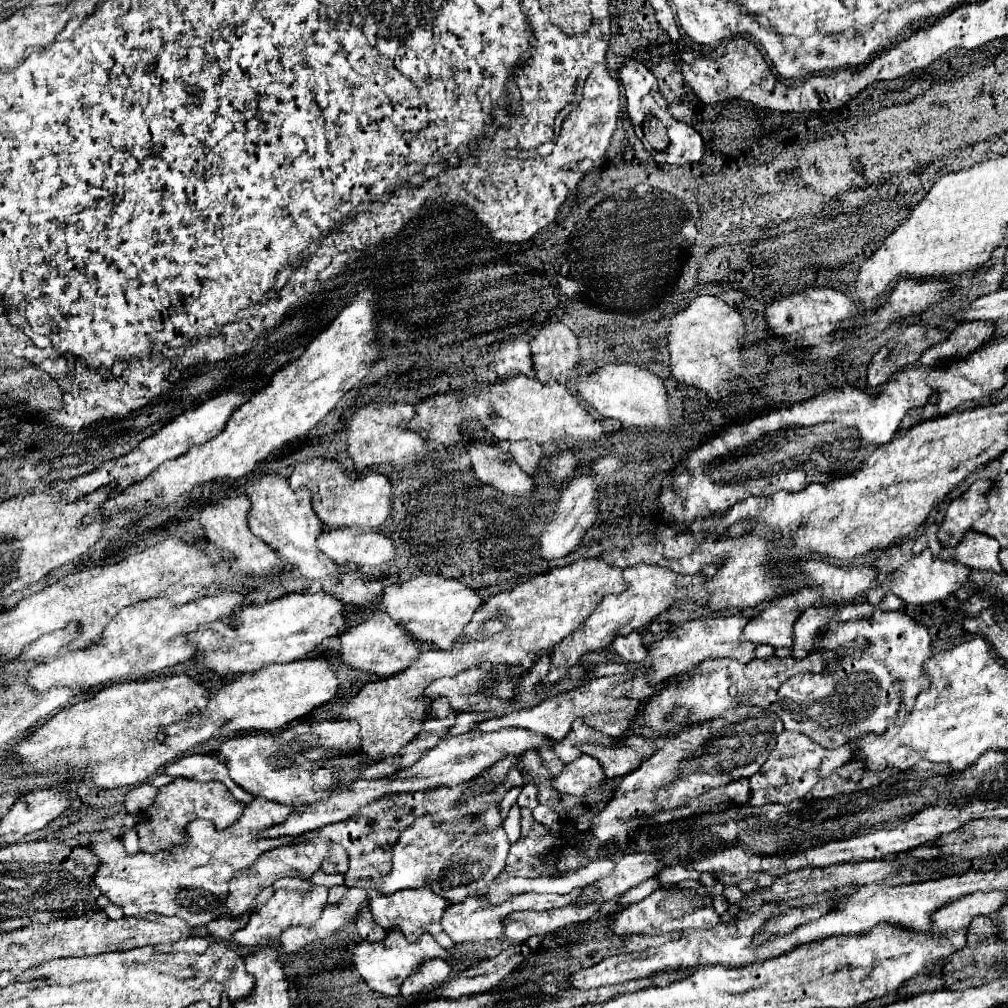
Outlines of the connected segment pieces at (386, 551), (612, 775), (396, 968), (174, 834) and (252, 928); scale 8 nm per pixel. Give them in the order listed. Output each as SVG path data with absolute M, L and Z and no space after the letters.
M323 530L319 534L319 550L339 564L355 564L361 568L375 568L387 564L395 556L393 542L377 532L353 530Z
M625 736L623 744L603 746L603 744L579 744L583 754L593 756L609 780L619 780L639 766L641 760L649 758L657 748L653 742L639 736Z
M391 930L389 934L385 934L383 940L379 942L359 942L353 948L353 966L357 968L357 972L361 974L361 978L367 982L367 986L383 996L397 996L399 994L399 986L401 982L413 974L413 970L417 968L417 964L425 958L425 956L441 956L445 960L451 960L451 954L447 950L443 950L431 934L423 934L417 942L409 942L403 932L399 930Z
M175 778L171 784L159 788L153 804L139 816L139 822L137 822L139 848L149 850L149 852L167 850L167 846L173 846L175 842L181 842L185 838L185 826L187 826L187 822L191 822L195 818L205 818L205 820L212 822L217 830L223 830L231 826L233 822L237 822L243 808L245 806L241 802L237 802L233 798L233 794L227 790L227 786L221 782L195 782L195 780L187 780L187 778Z
M311 886L309 890L275 890L275 894L263 906L257 906L257 910L251 914L249 924L243 930L235 932L231 940L235 940L243 948L251 948L261 942L279 938L281 932L289 926L313 926L327 906L327 894L327 886Z

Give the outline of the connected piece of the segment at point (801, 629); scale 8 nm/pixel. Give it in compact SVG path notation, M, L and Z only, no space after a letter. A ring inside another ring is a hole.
M809 606L793 624L793 646L791 656L801 660L811 654L817 644L819 630L835 618L835 606Z

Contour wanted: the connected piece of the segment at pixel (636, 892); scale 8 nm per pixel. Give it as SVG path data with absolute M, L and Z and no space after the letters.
M647 878L645 882L641 882L639 886L635 886L635 888L631 888L631 890L627 890L627 894L623 894L621 898L619 898L619 902L617 904L623 904L625 908L629 906L629 904L633 904L633 902L639 902L639 900L643 900L643 898L647 898L653 890L657 890L657 888L661 888L661 882L657 880L657 878Z

